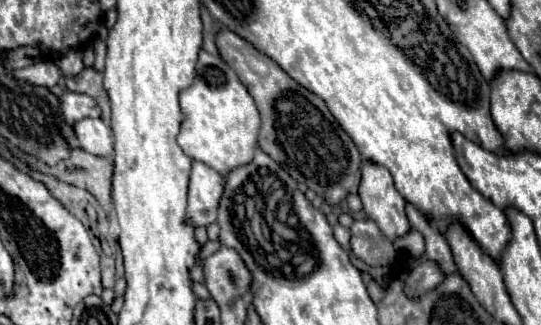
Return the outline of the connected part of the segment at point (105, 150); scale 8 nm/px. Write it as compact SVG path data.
M82 119L74 123L74 131L84 151L98 157L114 155L112 129L102 119Z

